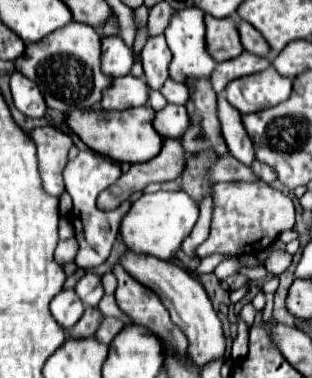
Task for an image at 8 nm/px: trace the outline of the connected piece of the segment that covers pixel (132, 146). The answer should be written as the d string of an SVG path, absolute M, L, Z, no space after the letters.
M150 105L124 109L124 111L74 111L68 117L68 127L92 149L100 155L106 155L118 163L144 163L156 157L162 149L164 139L154 129L154 115L156 111Z

